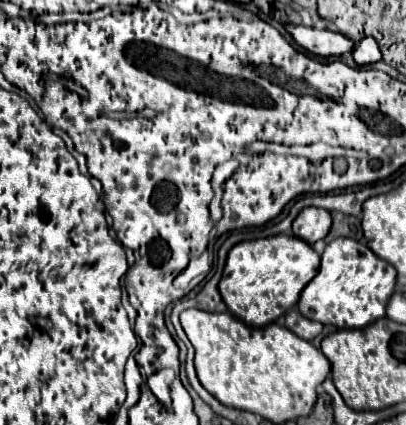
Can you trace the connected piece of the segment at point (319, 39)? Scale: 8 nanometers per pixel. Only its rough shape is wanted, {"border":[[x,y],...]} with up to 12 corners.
{"border":[[285,23],[297,45],[319,57],[339,57],[355,45],[329,29]]}

